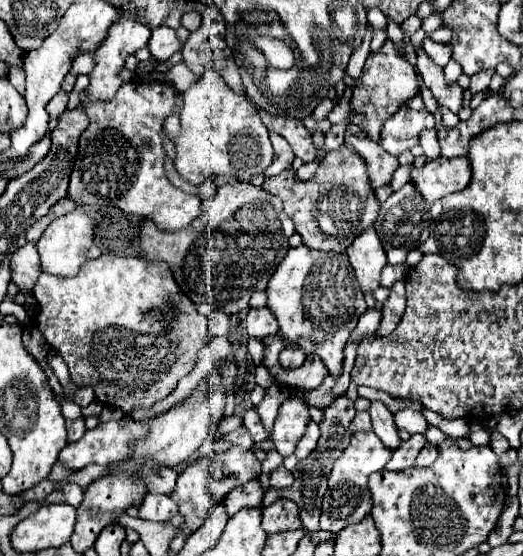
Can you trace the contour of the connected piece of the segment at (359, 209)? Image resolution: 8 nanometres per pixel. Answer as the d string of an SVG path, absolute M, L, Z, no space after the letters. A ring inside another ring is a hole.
M343 145L337 151L329 151L319 171L321 177L317 179L317 183L313 183L313 177L301 183L295 179L295 171L285 169L281 175L265 179L261 189L281 199L283 211L293 219L295 233L303 237L303 243L307 247L345 253L349 243L353 243L359 233L373 225L379 211L379 203L369 187L365 161L353 149ZM313 187L317 187L317 191L313 191Z

